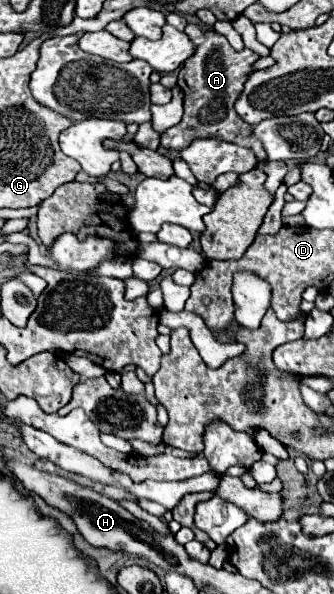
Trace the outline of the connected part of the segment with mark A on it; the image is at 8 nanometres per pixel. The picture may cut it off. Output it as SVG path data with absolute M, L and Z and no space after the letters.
M189 22L185 32L197 46L195 54L179 70L179 86L185 94L185 114L177 126L161 134L161 146L181 150L195 138L221 138L225 142L251 148L255 150L257 160L265 160L267 152L263 152L263 144L257 138L251 138L251 124L243 122L233 108L235 98L239 98L243 92L243 84L253 72L253 64L259 60L259 56L249 48L243 48L241 52L233 50L223 34L195 22Z

